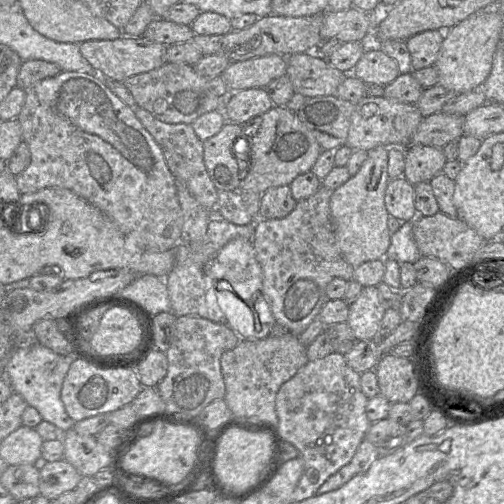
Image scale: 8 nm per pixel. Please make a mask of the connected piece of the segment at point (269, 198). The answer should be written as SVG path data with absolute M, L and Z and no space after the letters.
M289 185L268 188L261 194L258 218L283 218L295 208L296 204Z

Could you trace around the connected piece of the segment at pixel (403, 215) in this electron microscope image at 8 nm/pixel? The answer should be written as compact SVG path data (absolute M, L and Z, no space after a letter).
M404 176L389 180L384 201L388 213L401 221L413 221L418 216L414 204L414 185Z

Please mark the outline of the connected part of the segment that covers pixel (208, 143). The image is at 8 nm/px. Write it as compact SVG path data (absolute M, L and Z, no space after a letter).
M227 121L216 135L203 141L204 163L218 190L239 190L239 159L234 154L233 146L242 134L243 125Z

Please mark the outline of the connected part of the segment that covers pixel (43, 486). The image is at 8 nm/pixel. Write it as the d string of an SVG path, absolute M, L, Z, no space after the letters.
M64 459L55 462L41 462L39 464L40 495L54 500L63 493L73 491L82 476Z

